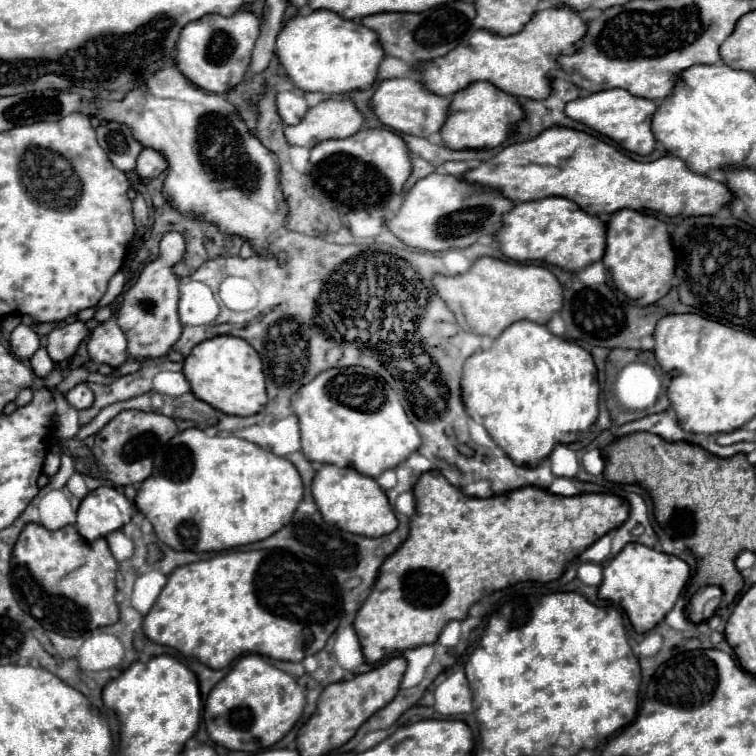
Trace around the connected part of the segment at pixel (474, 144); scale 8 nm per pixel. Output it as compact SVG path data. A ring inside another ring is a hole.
M474 83L472 87L454 95L452 115L440 129L440 135L448 149L494 149L500 147L512 131L522 123L522 109L518 109L518 97L504 93L490 83Z

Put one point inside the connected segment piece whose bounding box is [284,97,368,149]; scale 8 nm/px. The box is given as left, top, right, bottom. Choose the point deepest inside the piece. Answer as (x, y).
(336, 118)

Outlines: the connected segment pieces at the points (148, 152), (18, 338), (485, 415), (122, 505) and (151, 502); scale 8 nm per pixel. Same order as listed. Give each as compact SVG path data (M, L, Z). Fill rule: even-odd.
M144 149L138 157L138 163L136 163L136 171L144 183L150 181L152 177L160 175L166 169L168 169L166 157L162 157L162 153L158 153L156 149Z
M18 325L14 331L12 331L12 337L10 337L10 347L14 351L14 355L22 361L28 361L40 347L40 337L32 331L32 327L26 327L26 325Z
M516 321L490 349L470 355L464 363L462 401L468 415L486 427L516 465L534 467L552 453L554 445L574 443L596 423L598 397L592 355L532 321Z
M98 487L90 491L78 507L76 527L86 541L106 537L130 523L134 505L114 487Z
M192 427L176 433L174 439L164 445L162 461L138 489L136 507L154 525L154 531L162 543L174 551L204 553L250 545L274 535L290 523L296 507L302 501L302 495L304 485L300 473L288 459L278 457L272 451L240 437L208 437L202 429Z

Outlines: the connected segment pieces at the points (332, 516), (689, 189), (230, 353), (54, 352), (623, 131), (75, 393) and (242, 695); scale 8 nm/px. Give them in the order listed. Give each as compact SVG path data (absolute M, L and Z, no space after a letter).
M324 465L312 481L312 495L324 521L336 525L342 531L364 535L364 537L382 537L398 527L396 513L390 507L388 497L380 489L376 479L358 473L354 467Z
M550 127L538 137L502 149L490 161L482 161L464 175L466 181L502 189L502 195L514 203L536 201L544 197L566 197L590 215L612 215L620 209L654 211L670 221L682 217L716 215L734 201L728 185L698 175L678 157L660 157L656 161L634 161L614 145L588 133Z
M218 335L198 343L184 359L184 375L192 393L228 415L254 415L266 407L266 379L258 351L234 335Z
M74 321L66 327L56 327L48 337L46 337L46 351L54 363L70 359L80 343L86 339L88 327L84 321Z
M606 89L592 93L588 97L580 97L566 105L566 115L574 121L588 125L590 129L598 131L600 135L612 139L622 149L628 149L638 155L650 155L656 147L656 139L652 133L652 115L656 111L656 103L644 97L634 97L626 89Z
M78 383L76 389L70 389L64 397L66 397L68 405L72 405L72 407L78 409L78 411L88 409L88 407L94 403L94 395L92 395L92 391L88 389L86 383Z
M244 655L232 671L216 683L204 705L204 723L210 739L230 751L256 753L278 743L302 717L304 687L260 655Z

